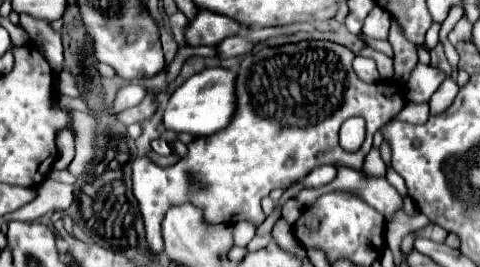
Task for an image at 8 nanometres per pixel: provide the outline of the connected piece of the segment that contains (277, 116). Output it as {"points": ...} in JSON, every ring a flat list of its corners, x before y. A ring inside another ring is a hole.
{"points":[[301,40,297,44,281,44,267,46,261,50,249,52,243,56,237,78,235,78,235,98,237,108,231,124,211,136,199,136,189,142,189,152,173,166,161,168,151,160,137,158,133,162,133,196,139,202,139,210,143,214,145,224,145,240,151,250,163,250,161,238,161,220,169,208,169,204,191,202,197,208,203,208,207,222,227,222,237,224,239,220,253,222,255,226,265,222,265,212,261,210,261,198,265,198,273,188,289,188,295,180,303,178,309,170,321,164,333,166,349,166,363,168,363,160,373,144,373,134,377,128,385,126,405,104,405,96,401,98,401,88,393,79,380,79,374,83,363,82,351,62,355,54,337,42,329,40],[361,116,367,122,367,138,357,152,347,152,339,146,337,130,341,124,351,118]]}

